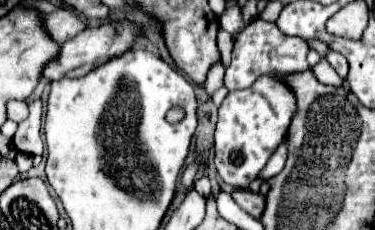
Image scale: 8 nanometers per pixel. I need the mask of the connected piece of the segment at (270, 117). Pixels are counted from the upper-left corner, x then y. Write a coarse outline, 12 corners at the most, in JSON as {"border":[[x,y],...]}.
{"border":[[270,77],[218,109],[214,165],[240,189],[258,179],[296,109]]}

